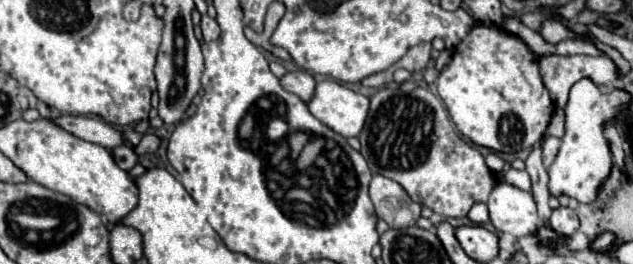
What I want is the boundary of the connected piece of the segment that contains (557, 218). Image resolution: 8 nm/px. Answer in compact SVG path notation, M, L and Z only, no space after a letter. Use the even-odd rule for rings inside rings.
M562 205L558 209L554 209L550 215L550 227L560 235L568 235L568 237L574 235L578 229L578 217L576 217L574 209L562 207Z

